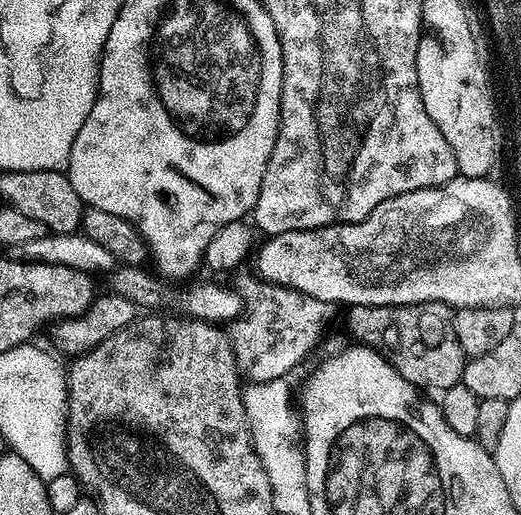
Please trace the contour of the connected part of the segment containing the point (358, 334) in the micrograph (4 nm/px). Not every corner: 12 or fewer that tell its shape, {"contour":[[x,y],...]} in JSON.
{"contour":[[444,303],[356,305],[346,323],[413,387],[462,382]]}

